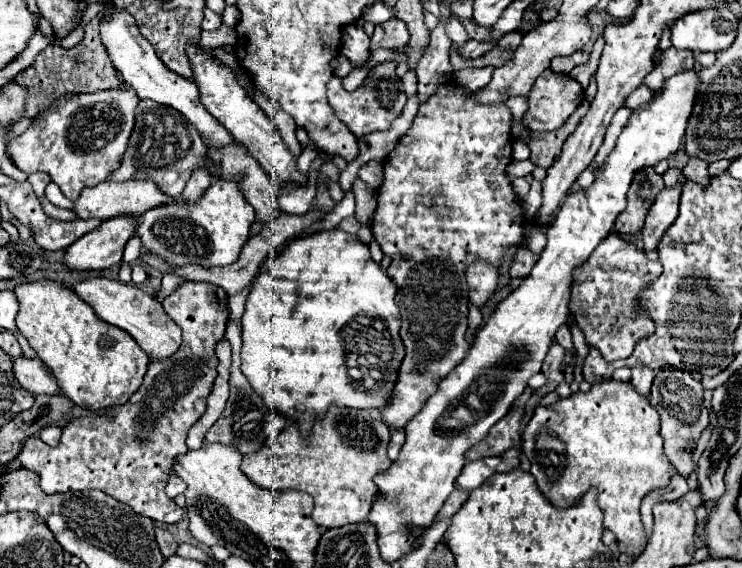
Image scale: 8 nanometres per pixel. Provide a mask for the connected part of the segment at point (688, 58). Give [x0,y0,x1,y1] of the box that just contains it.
[645,47,695,92]

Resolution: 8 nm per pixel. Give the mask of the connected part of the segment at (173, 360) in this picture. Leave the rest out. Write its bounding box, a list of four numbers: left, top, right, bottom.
[17,282,229,524]

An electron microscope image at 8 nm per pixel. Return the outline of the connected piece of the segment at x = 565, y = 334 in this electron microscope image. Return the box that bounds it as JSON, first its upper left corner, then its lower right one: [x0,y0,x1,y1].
[555,324,573,352]

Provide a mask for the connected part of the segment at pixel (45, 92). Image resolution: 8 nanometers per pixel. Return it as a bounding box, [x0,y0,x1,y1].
[11,14,123,118]

